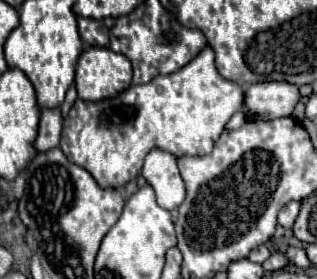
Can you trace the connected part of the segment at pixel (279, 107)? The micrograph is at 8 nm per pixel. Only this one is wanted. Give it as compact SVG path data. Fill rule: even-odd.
M259 82L245 90L247 112L265 122L291 116L299 98L299 88L287 82Z

